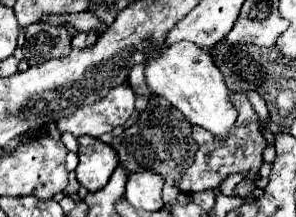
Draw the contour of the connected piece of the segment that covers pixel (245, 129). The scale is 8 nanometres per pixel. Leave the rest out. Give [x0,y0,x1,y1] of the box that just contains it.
[178,93,266,193]

